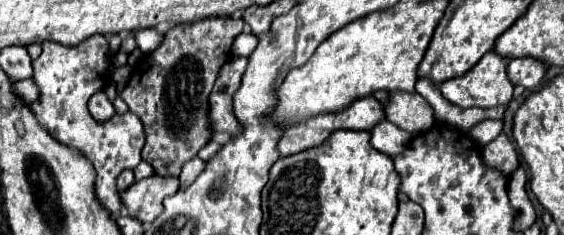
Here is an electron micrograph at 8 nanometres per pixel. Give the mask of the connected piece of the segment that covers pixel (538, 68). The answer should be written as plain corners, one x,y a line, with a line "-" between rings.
532,57
512,59
508,65
508,75
514,85
522,85
526,89
534,89
540,85
542,77
546,75
546,65

